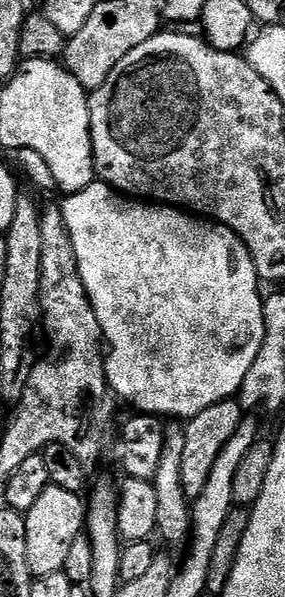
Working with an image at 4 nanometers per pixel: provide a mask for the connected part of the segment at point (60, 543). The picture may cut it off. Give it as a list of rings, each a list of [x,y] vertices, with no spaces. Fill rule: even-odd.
[[[51,483],[44,490],[44,494],[40,494],[36,506],[32,506],[32,510],[24,515],[31,577],[61,572],[72,542],[76,542],[76,538],[83,535],[86,527],[86,500],[77,492],[60,490],[60,486]]]

